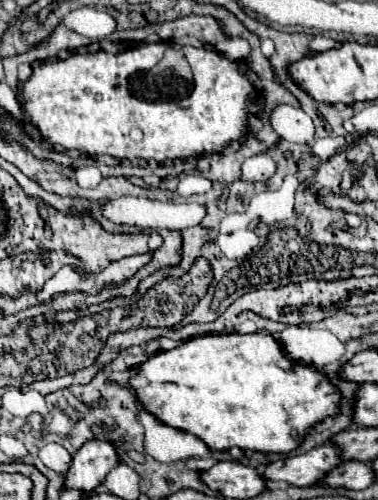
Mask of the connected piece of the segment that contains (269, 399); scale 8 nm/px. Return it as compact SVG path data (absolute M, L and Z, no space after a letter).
M269 333L199 335L171 351L149 355L133 369L135 375L129 379L129 387L135 391L143 409L159 423L199 437L211 451L239 447L261 453L289 453L303 441L307 427L337 413L341 399L335 387L319 371L299 367L295 361L287 359L281 345Z

